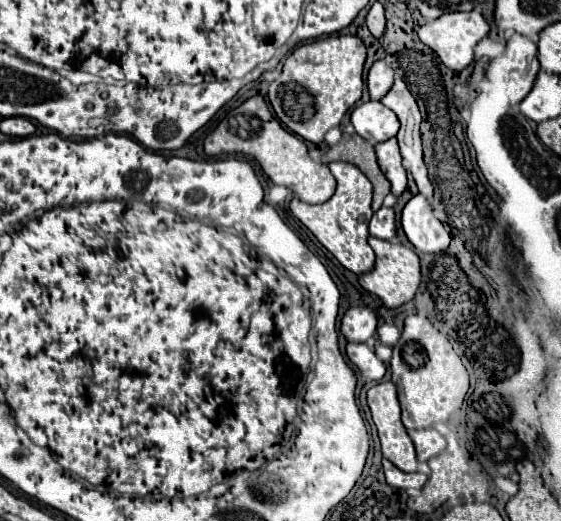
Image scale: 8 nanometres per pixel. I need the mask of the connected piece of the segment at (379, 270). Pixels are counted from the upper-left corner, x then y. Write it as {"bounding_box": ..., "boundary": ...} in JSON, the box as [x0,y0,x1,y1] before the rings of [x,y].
{"bounding_box":[359,237,421,309],"boundary":[[[369,237],[369,245],[373,247],[377,261],[369,273],[359,275],[359,285],[365,291],[377,295],[385,303],[385,307],[389,307],[389,309],[397,309],[403,303],[411,301],[415,297],[419,283],[421,283],[421,265],[419,265],[417,253],[405,245],[399,245],[399,243],[393,245],[389,241],[377,239],[377,237]]]}

